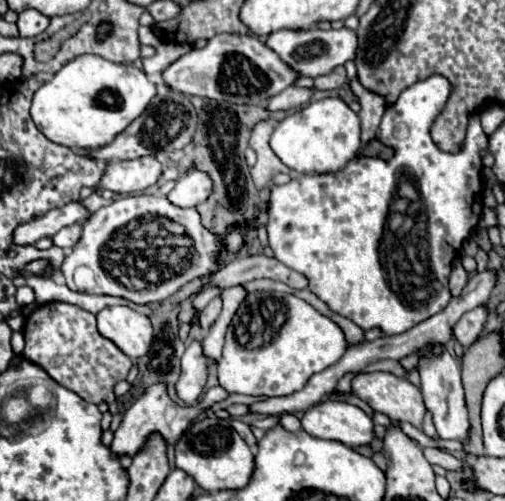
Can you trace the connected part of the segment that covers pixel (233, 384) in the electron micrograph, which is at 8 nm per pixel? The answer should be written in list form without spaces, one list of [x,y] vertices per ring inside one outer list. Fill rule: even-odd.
[[[249,293],[239,305],[219,361],[219,385],[229,393],[283,397],[301,391],[311,375],[335,365],[347,351],[341,327],[313,305],[291,293]]]

